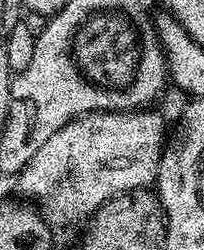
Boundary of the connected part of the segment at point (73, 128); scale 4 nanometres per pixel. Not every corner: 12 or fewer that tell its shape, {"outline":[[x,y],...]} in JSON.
{"outline":[[158,112],[68,122],[16,183],[51,226],[157,181]]}

